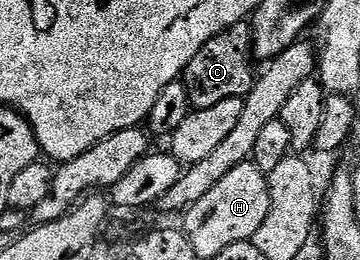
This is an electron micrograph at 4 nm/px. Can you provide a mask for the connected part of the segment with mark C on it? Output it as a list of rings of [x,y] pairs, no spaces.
[[[248,21],[235,24],[219,36],[207,40],[199,52],[195,52],[195,60],[187,64],[183,81],[187,88],[187,96],[192,109],[211,108],[211,104],[220,104],[228,98],[246,98],[255,81],[255,59],[253,57],[253,28]]]

